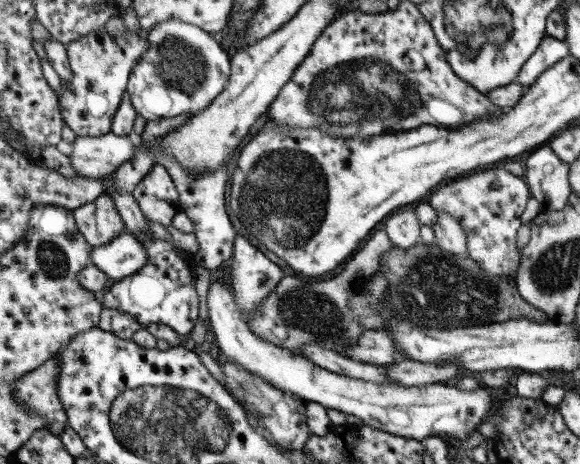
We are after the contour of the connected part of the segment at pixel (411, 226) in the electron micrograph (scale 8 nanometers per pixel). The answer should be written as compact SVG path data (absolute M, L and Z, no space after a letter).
M403 208L387 216L381 224L392 245L396 248L412 247L419 241L419 227L412 208Z

